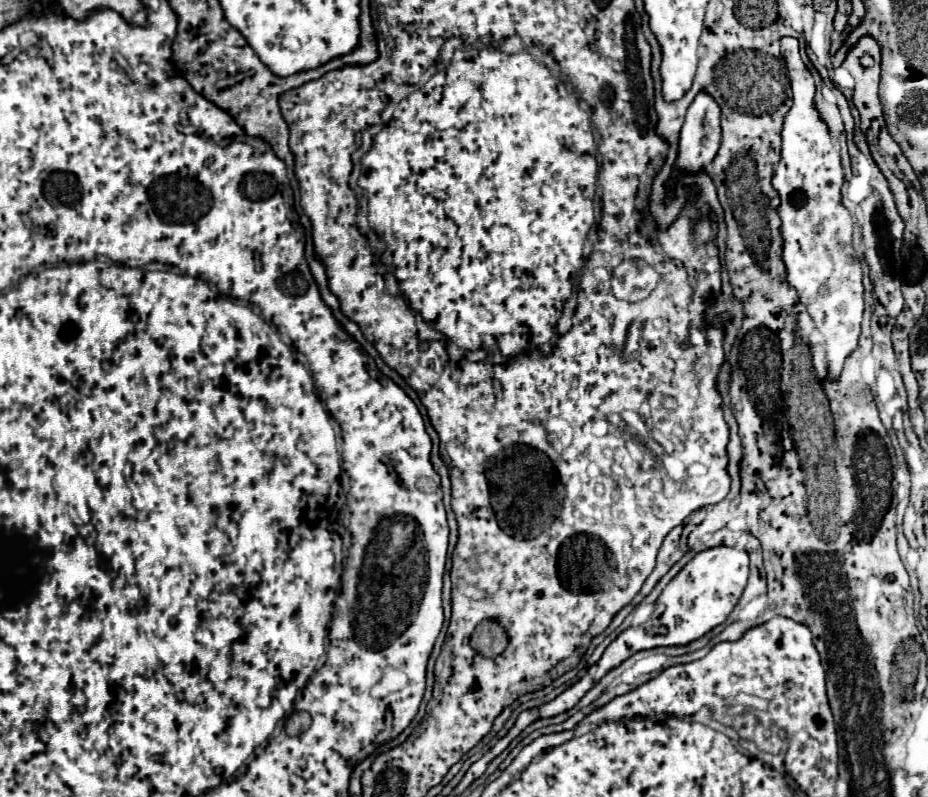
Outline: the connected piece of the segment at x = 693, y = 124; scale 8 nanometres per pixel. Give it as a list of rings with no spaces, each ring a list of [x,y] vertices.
[[[699,92],[695,100],[691,102],[687,116],[685,116],[685,124],[681,128],[679,156],[677,156],[675,168],[689,172],[689,174],[699,174],[707,164],[713,162],[719,150],[719,144],[721,144],[721,108],[713,100],[713,96],[709,96],[707,92]]]

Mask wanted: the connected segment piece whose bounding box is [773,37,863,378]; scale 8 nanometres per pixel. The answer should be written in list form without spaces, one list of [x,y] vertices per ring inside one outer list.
[[[793,37],[781,38],[781,58],[785,60],[793,93],[793,106],[785,116],[783,124],[783,150],[781,162],[777,164],[773,176],[773,188],[781,196],[779,216],[783,222],[783,262],[787,266],[787,282],[799,292],[801,302],[807,306],[813,322],[825,336],[825,350],[829,362],[829,378],[837,378],[845,358],[857,348],[859,330],[863,316],[863,283],[862,266],[855,258],[855,250],[851,244],[851,214],[841,204],[841,186],[843,186],[843,168],[841,158],[835,146],[831,144],[831,136],[827,126],[821,122],[819,112],[813,106],[815,82],[810,71],[804,64],[799,42]]]

